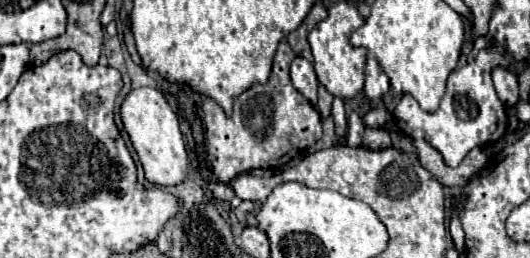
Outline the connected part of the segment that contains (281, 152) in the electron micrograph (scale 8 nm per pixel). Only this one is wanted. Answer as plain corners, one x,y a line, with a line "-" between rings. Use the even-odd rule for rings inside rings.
281,40
279,48
277,48
277,54
275,54
275,60
273,60
273,70
271,70
269,82
263,84
263,86
255,84
247,92
243,92
235,100
233,114
229,118
225,116
225,112
211,98
203,100
203,124
205,124
207,158
211,162
213,174
217,176
219,182
229,184
235,176
239,176
243,172
249,172
249,170
255,170
255,168
273,168
273,170
281,168
289,160
293,160
299,152
303,152
307,146
313,146
321,138
321,116
319,116
319,112
291,84
289,66
291,66
293,58
295,58
295,52
287,44
287,40
-
261,96
267,96
269,102
261,102

